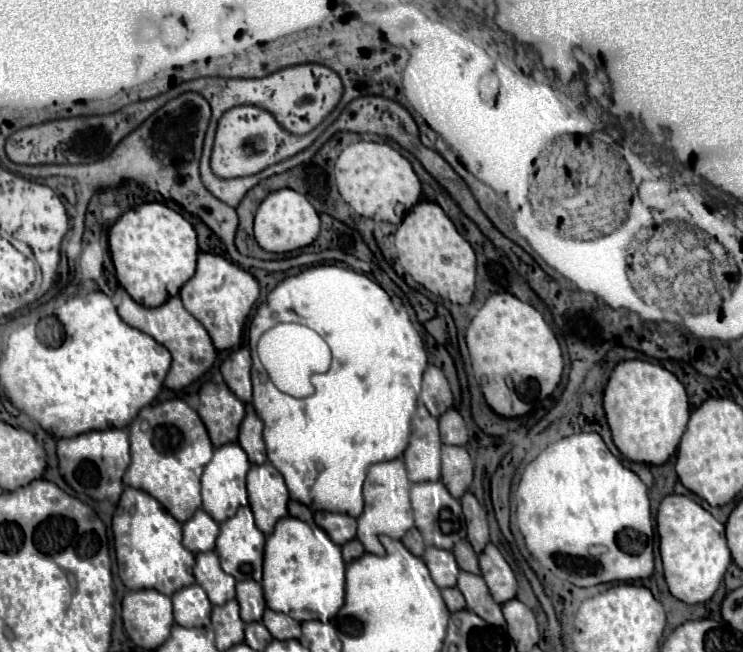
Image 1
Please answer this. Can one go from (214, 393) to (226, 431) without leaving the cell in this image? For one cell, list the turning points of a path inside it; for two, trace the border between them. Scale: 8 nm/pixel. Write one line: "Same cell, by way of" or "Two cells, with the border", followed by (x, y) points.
Same cell, by way of (216, 416), (224, 425)

